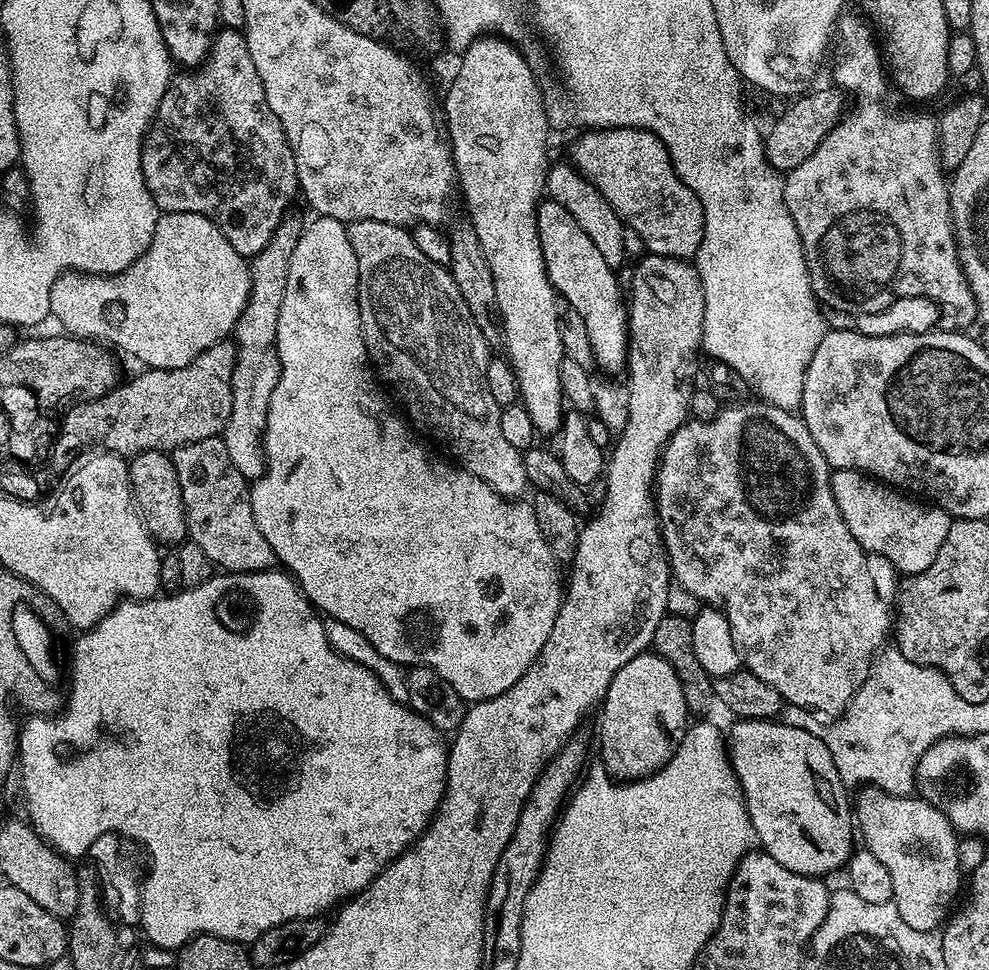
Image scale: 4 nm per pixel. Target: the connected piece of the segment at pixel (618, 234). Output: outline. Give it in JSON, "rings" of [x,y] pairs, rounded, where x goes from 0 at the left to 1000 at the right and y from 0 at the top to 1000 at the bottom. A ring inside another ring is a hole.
{"rings":[[[577,167],[570,169],[559,168],[554,175],[554,181],[550,185],[553,205],[564,208],[572,216],[576,216],[576,225],[588,233],[588,237],[601,249],[601,254],[608,260],[609,267],[612,268],[613,274],[620,278],[627,278],[627,275],[633,271],[631,255],[629,254],[629,237],[633,234],[626,221],[605,200],[605,196],[599,189],[593,185],[588,178],[582,176]]]}

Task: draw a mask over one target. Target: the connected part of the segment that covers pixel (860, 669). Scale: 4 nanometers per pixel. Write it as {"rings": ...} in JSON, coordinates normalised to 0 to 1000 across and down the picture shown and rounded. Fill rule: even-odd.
{"rings":[[[776,414],[760,415],[736,416],[717,433],[697,432],[672,458],[663,484],[661,514],[663,531],[667,534],[667,554],[675,571],[675,585],[687,605],[697,609],[709,624],[724,627],[735,637],[755,692],[770,699],[770,703],[775,703],[775,707],[783,710],[800,729],[849,736],[874,705],[888,673],[899,663],[904,647],[908,591],[896,575],[875,569],[868,555],[859,551],[859,542],[855,542],[851,526],[847,526],[847,518],[843,518],[842,484],[837,481],[835,472],[831,472],[831,464],[827,464],[823,452],[819,452],[813,430]]]}

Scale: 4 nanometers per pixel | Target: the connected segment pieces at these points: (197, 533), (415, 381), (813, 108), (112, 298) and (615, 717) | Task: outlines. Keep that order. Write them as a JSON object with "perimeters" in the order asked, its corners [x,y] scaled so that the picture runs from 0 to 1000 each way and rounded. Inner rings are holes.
{"perimeters":[[[[213,449],[192,456],[175,465],[173,472],[180,485],[180,501],[184,501],[190,557],[204,563],[204,571],[228,591],[272,589],[280,580],[279,572],[257,538],[252,496],[233,476],[226,453]]],[[[357,227],[351,232],[351,237],[354,254],[358,254],[358,266],[362,266],[362,315],[364,316],[368,356],[372,362],[372,370],[378,376],[383,391],[393,401],[396,399],[400,403],[401,410],[408,415],[410,422],[407,421],[407,424],[411,426],[412,432],[422,442],[430,441],[443,457],[450,458],[454,466],[452,469],[464,481],[470,482],[472,487],[479,489],[483,493],[487,493],[487,497],[495,500],[506,511],[515,513],[529,512],[531,510],[529,507],[535,506],[536,503],[532,491],[532,481],[529,479],[529,469],[524,464],[520,464],[520,460],[516,460],[516,456],[512,456],[512,451],[508,447],[508,442],[504,435],[508,419],[504,414],[499,414],[499,406],[495,406],[495,398],[491,398],[491,381],[493,380],[493,372],[495,370],[495,356],[487,344],[485,337],[479,332],[479,328],[475,324],[475,315],[471,315],[471,311],[467,311],[467,303],[463,303],[463,295],[459,291],[456,280],[453,279],[450,273],[443,270],[435,270],[435,266],[431,266],[431,262],[427,262],[427,258],[423,258],[416,238],[412,234],[395,231],[394,229]]],[[[829,91],[826,95],[818,93],[798,107],[801,108],[782,126],[781,133],[772,140],[777,170],[790,179],[802,177],[808,169],[815,167],[815,163],[827,155],[831,142],[835,142],[835,138],[839,138],[839,134],[843,134],[855,119],[853,99],[845,91]]],[[[171,219],[163,222],[156,235],[156,245],[144,266],[125,280],[115,285],[66,280],[59,286],[55,295],[51,295],[51,326],[65,337],[62,339],[68,345],[122,359],[147,380],[183,379],[194,375],[204,361],[236,345],[245,320],[249,320],[254,294],[252,269],[229,249],[229,241],[212,225],[195,219]]],[[[658,670],[637,678],[637,682],[633,682],[633,687],[621,695],[606,727],[606,734],[605,784],[620,804],[628,806],[648,804],[669,794],[669,790],[681,781],[698,737],[696,725],[690,715],[690,703],[686,701],[681,687]]]]}

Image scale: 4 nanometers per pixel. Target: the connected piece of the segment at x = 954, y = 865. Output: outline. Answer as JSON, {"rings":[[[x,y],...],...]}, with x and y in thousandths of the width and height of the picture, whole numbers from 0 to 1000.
{"rings":[[[874,810],[863,821],[863,849],[868,862],[874,865],[873,873],[896,897],[900,897],[900,909],[904,909],[901,931],[905,932],[908,942],[912,942],[912,951],[924,959],[933,961],[947,960],[960,947],[959,935],[971,915],[971,890],[969,889],[969,859],[962,847],[938,825],[929,820],[901,821],[885,810]]]}

